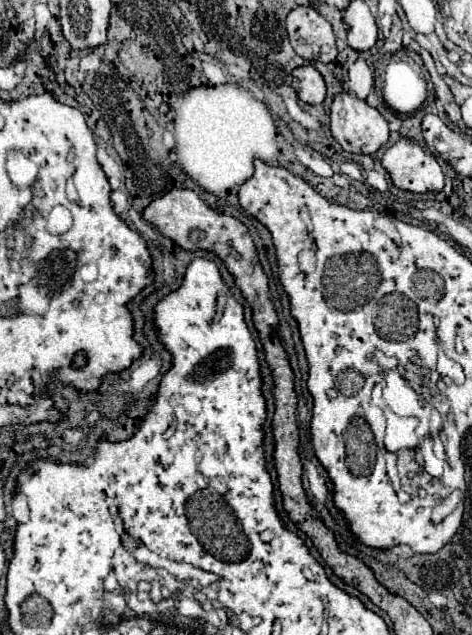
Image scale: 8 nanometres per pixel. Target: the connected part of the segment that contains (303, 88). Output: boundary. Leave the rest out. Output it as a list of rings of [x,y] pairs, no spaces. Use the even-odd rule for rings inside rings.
[[[301,66],[293,70],[293,88],[307,104],[321,104],[325,100],[323,76],[313,66]]]

